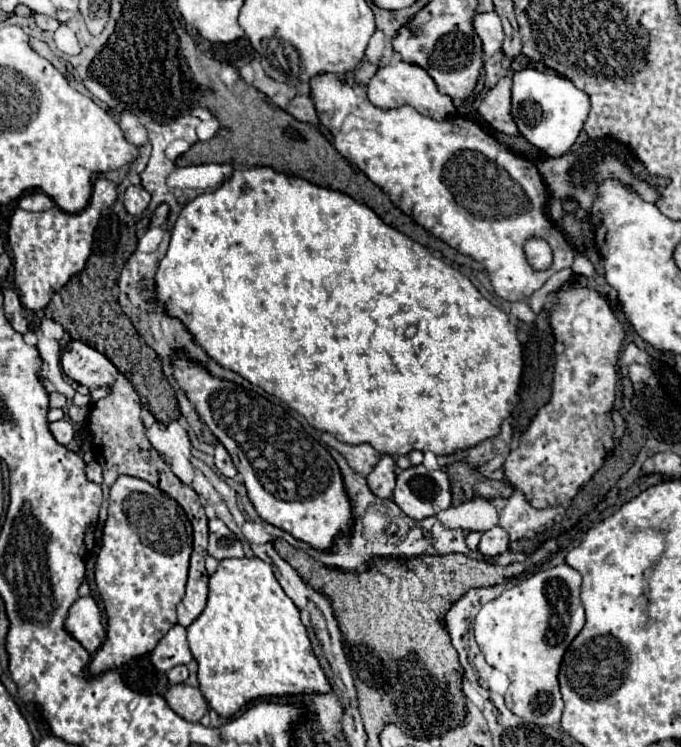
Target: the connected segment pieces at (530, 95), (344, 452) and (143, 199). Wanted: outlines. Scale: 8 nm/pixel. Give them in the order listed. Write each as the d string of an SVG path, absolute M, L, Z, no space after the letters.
M524 69L514 73L512 87L512 117L520 129L520 135L548 157L562 157L576 143L578 133L590 111L590 101L584 91L574 87L572 81L540 73L536 69Z
M322 433L322 441L328 447L334 447L348 461L348 465L360 475L368 475L374 469L374 465L380 461L380 453L370 445L346 445L340 443L330 433Z
M132 185L126 189L124 207L130 215L140 217L148 209L148 203L150 203L150 193L142 185Z

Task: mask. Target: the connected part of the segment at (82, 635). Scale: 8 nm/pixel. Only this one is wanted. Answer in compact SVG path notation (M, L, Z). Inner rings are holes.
M80 597L72 607L66 619L66 629L74 639L82 643L82 647L94 655L102 645L106 631L102 625L102 613L92 597Z

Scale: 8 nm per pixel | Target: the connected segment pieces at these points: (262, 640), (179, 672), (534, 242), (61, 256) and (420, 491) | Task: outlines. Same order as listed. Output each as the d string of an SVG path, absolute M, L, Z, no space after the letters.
M258 557L224 559L220 561L216 573L210 575L208 587L208 605L186 631L190 651L198 661L200 689L210 709L214 709L220 717L232 717L250 699L330 691L330 683L312 653L308 631L300 621L300 611L282 591L268 563Z
M178 665L178 667L174 667L174 669L168 671L168 679L170 679L172 685L176 685L176 683L184 683L184 681L188 679L188 669L186 669L184 665Z
M530 237L524 243L524 253L526 253L528 263L536 271L544 271L544 269L548 269L552 265L552 251L550 251L550 245L546 243L546 239Z
M96 179L90 203L80 213L66 213L60 207L52 207L50 211L40 213L16 209L10 219L8 245L14 257L14 283L18 287L22 303L28 309L44 309L50 297L60 291L72 275L84 269L92 251L94 229L102 217L102 211L114 205L116 199L116 183L110 179Z
M424 465L400 471L392 497L408 517L418 521L432 517L436 509L446 509L452 503L446 473L442 469L430 473Z

